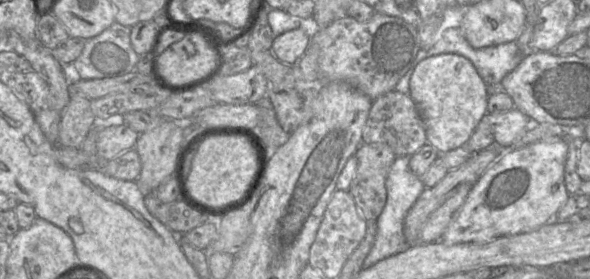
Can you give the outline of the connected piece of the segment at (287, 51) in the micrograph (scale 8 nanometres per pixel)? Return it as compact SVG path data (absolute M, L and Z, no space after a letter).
M300 27L274 37L271 51L282 63L295 65L304 55L311 41L311 29Z

